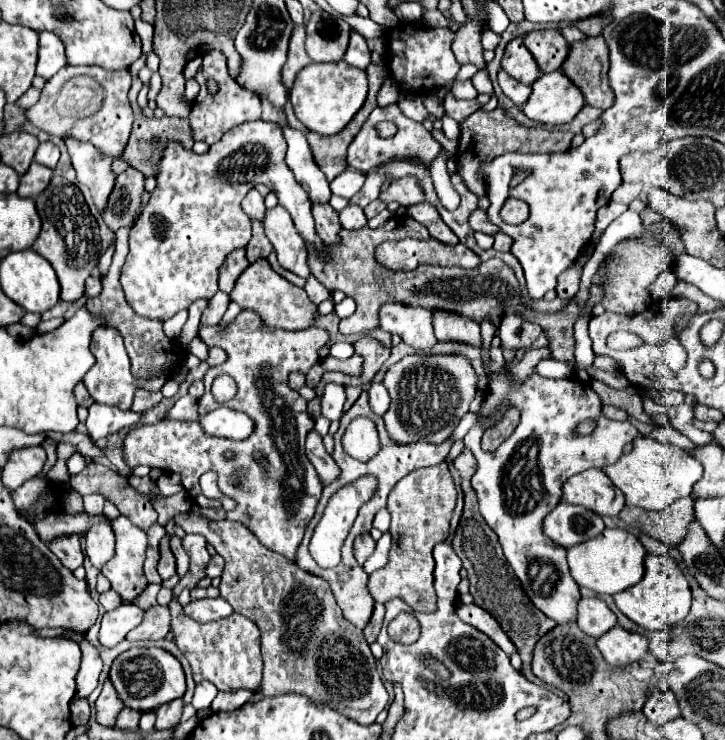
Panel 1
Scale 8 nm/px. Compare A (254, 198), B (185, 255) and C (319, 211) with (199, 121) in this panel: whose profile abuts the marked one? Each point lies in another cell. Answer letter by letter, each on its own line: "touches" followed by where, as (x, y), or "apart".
A: apart
B: touches (234, 127)
C: apart

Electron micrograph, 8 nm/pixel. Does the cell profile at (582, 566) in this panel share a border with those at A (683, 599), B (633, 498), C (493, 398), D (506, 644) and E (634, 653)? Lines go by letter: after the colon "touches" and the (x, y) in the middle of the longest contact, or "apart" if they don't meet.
A: touches (638, 581)
B: apart
C: touches (569, 570)
D: apart
E: apart

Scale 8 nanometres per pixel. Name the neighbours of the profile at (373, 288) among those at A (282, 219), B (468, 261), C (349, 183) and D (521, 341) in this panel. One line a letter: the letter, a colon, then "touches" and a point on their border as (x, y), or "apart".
A: touches (307, 259)
B: touches (419, 264)
C: apart
D: touches (507, 311)

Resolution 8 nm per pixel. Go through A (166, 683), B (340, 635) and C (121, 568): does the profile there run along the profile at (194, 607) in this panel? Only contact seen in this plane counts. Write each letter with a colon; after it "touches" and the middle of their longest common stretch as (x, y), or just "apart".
A: apart
B: touches (227, 602)
C: apart

